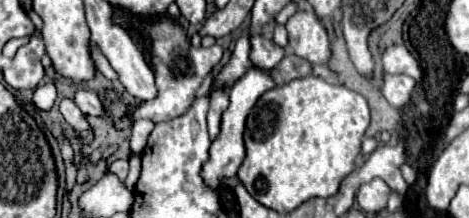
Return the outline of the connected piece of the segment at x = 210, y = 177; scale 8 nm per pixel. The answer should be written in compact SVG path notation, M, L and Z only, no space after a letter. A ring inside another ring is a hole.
M253 67L247 71L247 75L243 75L233 89L229 91L229 107L223 113L223 121L221 121L221 133L219 137L213 141L211 149L209 149L209 161L203 165L203 179L207 185L217 187L221 183L223 177L233 177L239 169L239 165L245 159L245 145L243 145L243 131L245 131L245 119L249 115L249 111L253 109L255 101L267 91L275 87L275 81L271 81L269 71L261 69L261 67Z

